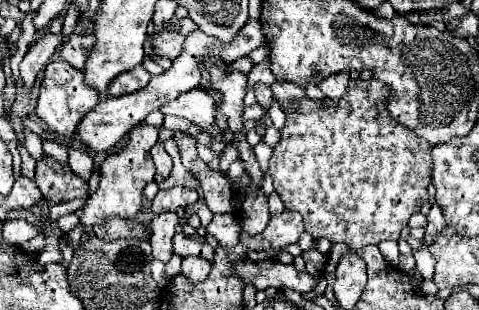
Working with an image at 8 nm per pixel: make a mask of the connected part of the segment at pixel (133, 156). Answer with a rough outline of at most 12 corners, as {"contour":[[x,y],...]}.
{"contour":[[137,124],[99,166],[83,226],[137,216],[159,128]]}

